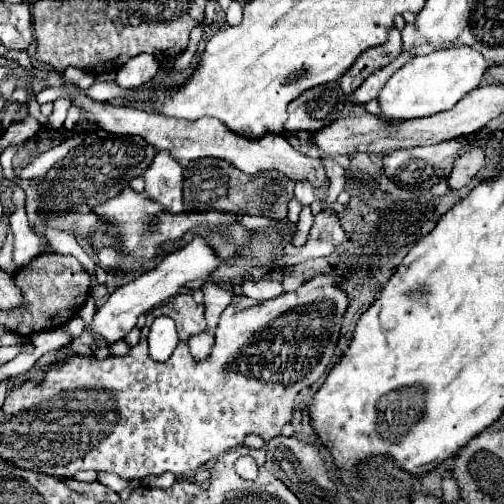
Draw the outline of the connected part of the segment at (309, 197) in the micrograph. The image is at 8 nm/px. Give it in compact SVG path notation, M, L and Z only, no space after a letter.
M305 181L297 183L297 185L295 185L295 199L297 199L303 207L309 207L309 205L315 201L315 199L313 199L313 189L311 189L311 185L305 183Z

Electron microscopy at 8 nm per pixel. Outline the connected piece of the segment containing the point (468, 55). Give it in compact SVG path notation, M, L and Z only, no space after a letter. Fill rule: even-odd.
M455 47L455 49L443 49L429 55L419 55L407 61L399 71L391 75L391 79L381 89L377 101L381 107L379 117L391 123L417 119L417 117L429 117L441 111L453 109L453 105L463 99L469 91L479 87L485 71L487 61L471 47Z

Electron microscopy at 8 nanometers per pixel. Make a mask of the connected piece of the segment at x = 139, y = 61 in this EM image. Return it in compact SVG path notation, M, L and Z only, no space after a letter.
M137 55L133 59L129 59L119 71L117 71L117 79L115 83L119 87L141 87L143 83L151 81L159 71L159 61L153 55Z

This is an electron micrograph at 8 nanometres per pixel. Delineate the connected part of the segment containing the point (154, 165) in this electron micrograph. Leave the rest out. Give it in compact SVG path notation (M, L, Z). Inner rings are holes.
M159 151L145 171L145 197L161 203L171 213L183 211L183 167L169 153Z

